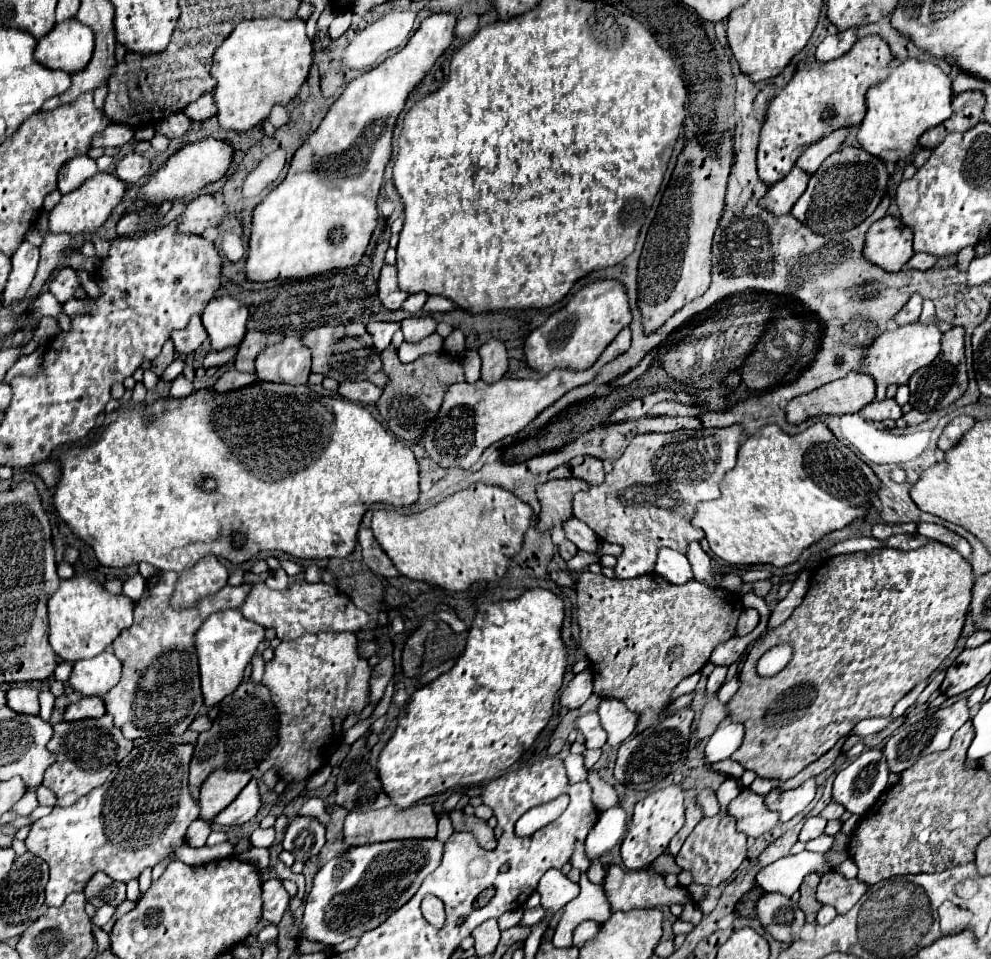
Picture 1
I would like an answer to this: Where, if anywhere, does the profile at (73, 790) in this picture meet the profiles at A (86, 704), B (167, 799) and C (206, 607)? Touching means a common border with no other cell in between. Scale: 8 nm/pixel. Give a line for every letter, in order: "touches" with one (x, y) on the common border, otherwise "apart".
A: touches (84, 718)
B: touches (97, 786)
C: touches (117, 726)

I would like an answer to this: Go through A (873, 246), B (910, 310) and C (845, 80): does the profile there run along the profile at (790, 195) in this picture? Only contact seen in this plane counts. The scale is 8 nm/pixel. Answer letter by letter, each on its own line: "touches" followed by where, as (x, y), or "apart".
A: apart
B: apart
C: touches (784, 177)

